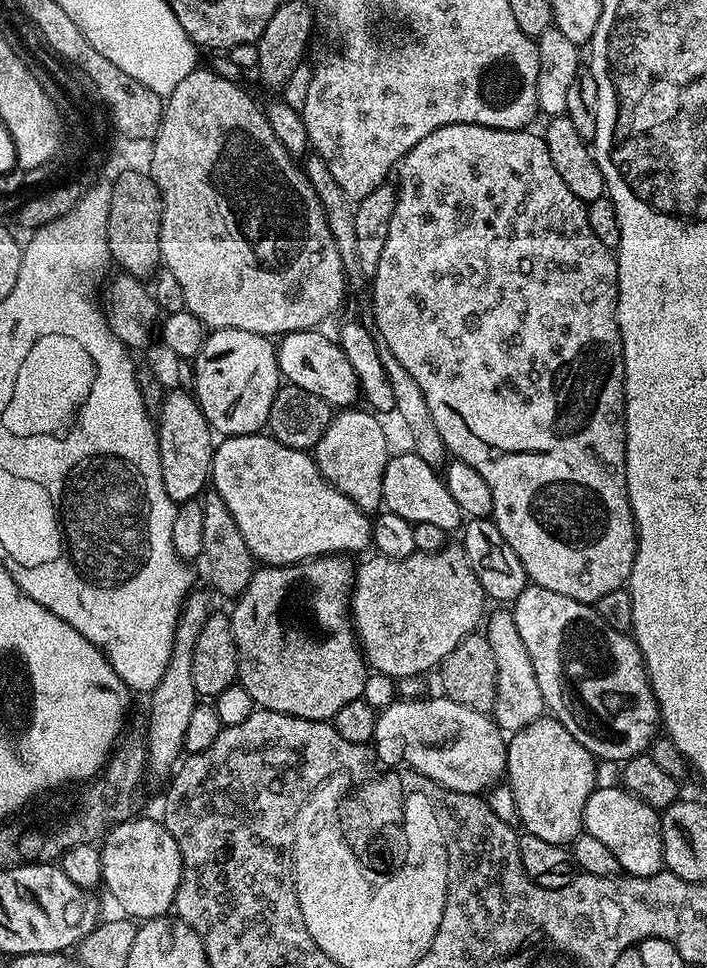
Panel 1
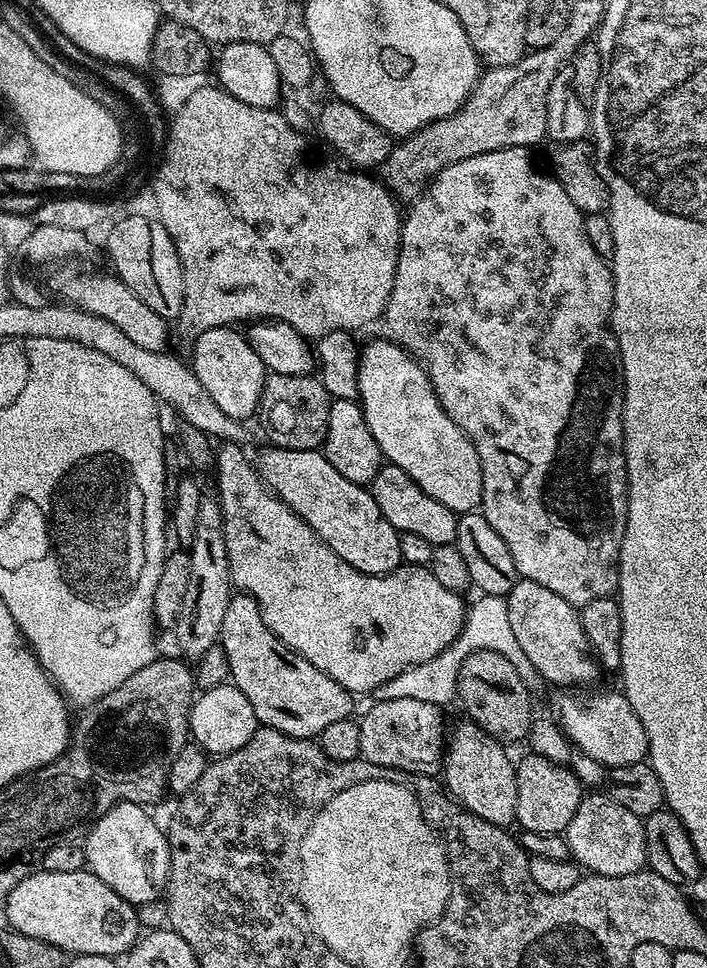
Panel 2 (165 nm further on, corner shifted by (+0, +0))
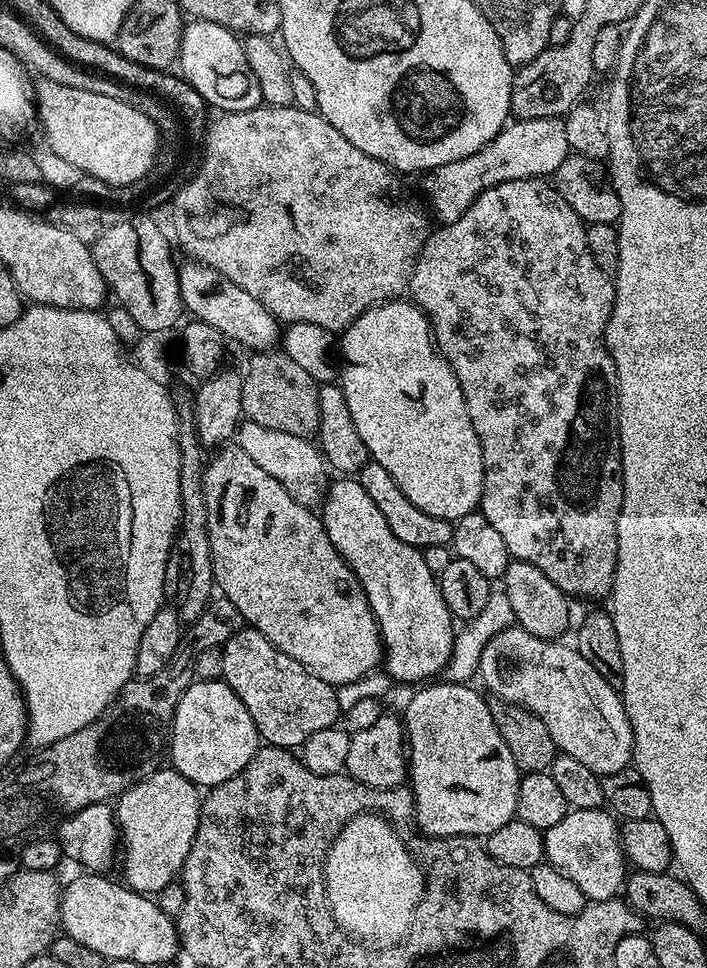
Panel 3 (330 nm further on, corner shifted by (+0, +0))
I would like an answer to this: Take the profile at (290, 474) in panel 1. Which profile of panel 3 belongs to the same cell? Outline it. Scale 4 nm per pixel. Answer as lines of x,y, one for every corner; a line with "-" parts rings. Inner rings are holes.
340,478
335,484
327,489
322,501
324,529
340,557
359,578
368,607
376,616
384,641
383,671
404,684
431,681
436,678
431,676
447,669
454,643
454,617
442,598
437,577
426,566
421,549
394,538
394,530
390,530
370,494
362,490
359,479

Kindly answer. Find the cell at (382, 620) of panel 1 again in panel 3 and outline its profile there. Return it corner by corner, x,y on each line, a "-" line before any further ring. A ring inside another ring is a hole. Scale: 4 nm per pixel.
224,446
215,453
213,460
207,461
204,470
204,497
206,498
206,510
208,511
208,549
212,555
212,575
217,589
238,610
243,614
245,621
251,627
257,628
282,654
294,658
306,670
310,670
322,682
339,686
349,684
355,680
360,680
363,676
369,675
381,667
384,655
384,641
380,639
380,626
376,622
376,616
372,609
368,607
368,599
364,593
364,588
360,585
360,580
352,572
352,568
338,554
338,550
330,542
327,530
324,529
323,519
313,509
307,508
304,504
299,504
278,482
278,478
270,478
250,454
246,454
238,446

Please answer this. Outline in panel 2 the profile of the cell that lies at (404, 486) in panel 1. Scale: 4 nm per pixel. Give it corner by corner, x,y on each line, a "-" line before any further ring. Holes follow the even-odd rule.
387,462
381,463
378,474
372,479
370,491
374,502
378,502
378,510
382,510
386,522
390,522
397,532
418,534
433,546
455,544
458,534
457,513
442,506
442,502
430,498
430,494
426,494
426,490
422,490
422,486
418,486
418,482
406,474
406,470

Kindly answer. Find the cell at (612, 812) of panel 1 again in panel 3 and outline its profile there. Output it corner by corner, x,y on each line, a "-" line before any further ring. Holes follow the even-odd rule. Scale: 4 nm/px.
598,808
569,810
562,818
562,822
558,822
558,826
543,829
543,834
547,863
562,870
562,874
566,874
566,878
573,880
581,888
585,901
611,900
619,893
616,892
619,888
621,891
625,887
626,857
624,847
620,844
620,824
617,817
613,816
611,812

